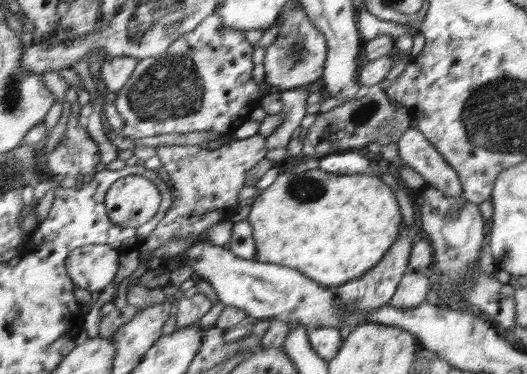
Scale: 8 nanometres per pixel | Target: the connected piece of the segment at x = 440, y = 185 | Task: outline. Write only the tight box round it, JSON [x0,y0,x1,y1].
[396,126,463,196]

